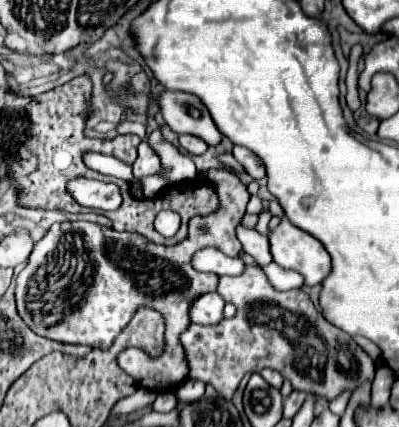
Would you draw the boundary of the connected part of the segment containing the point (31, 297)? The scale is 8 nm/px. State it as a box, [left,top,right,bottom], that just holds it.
[16,169,250,393]

